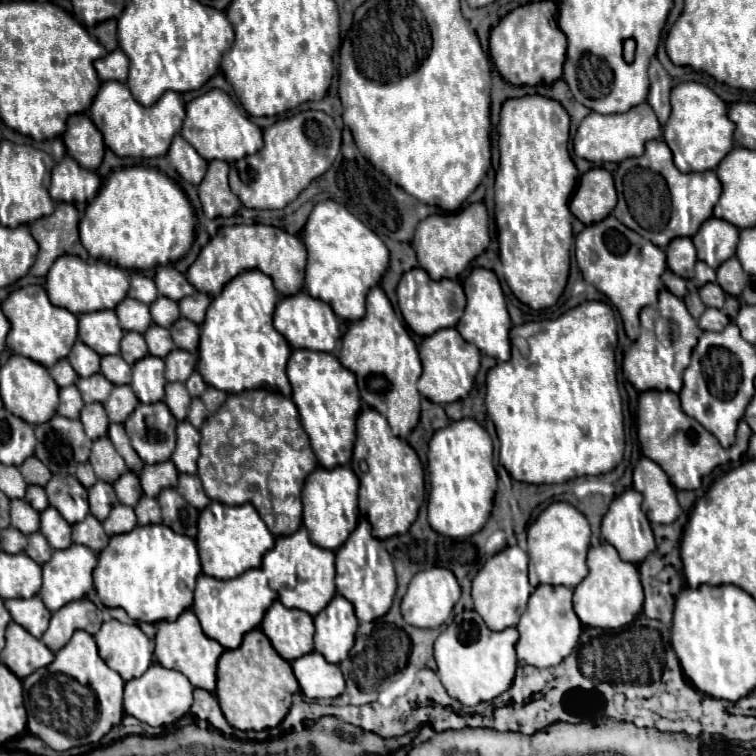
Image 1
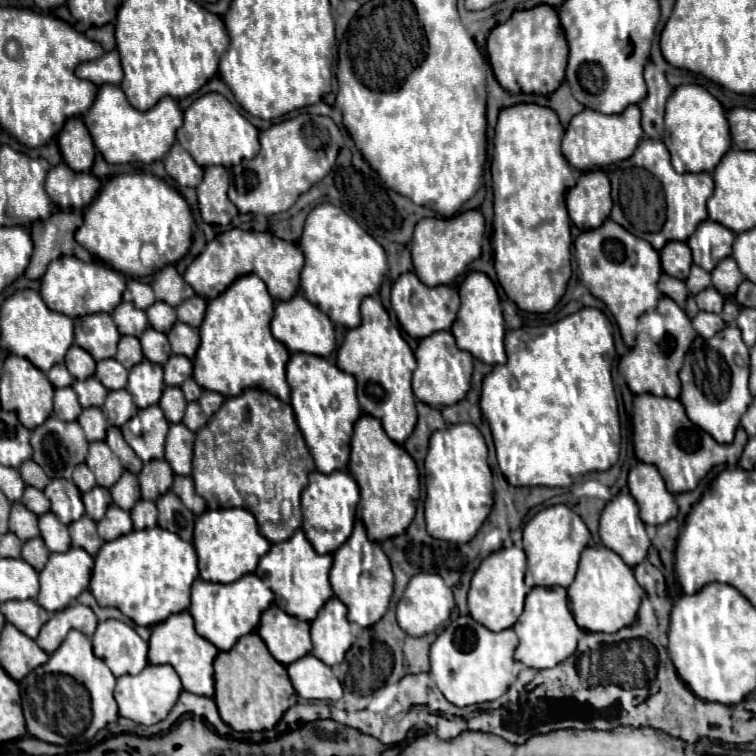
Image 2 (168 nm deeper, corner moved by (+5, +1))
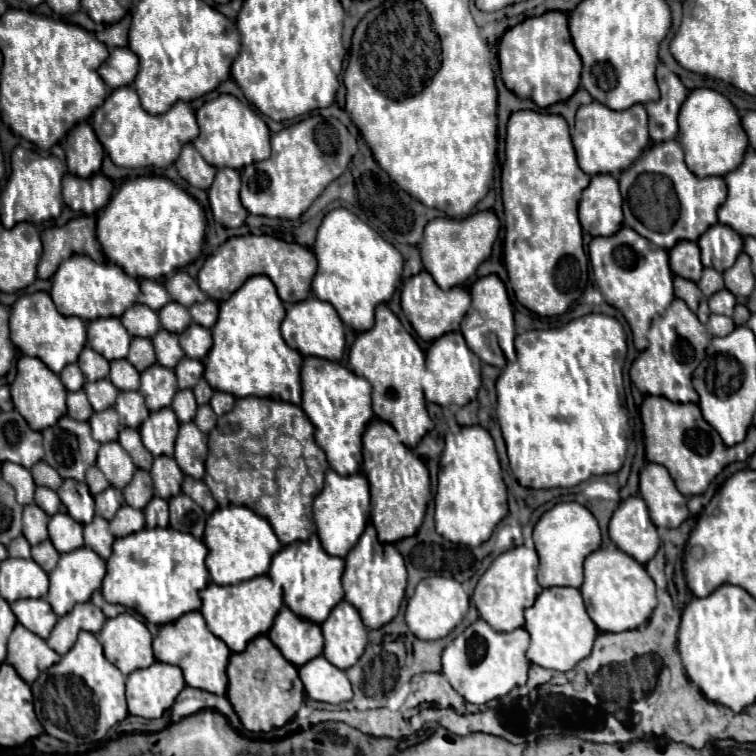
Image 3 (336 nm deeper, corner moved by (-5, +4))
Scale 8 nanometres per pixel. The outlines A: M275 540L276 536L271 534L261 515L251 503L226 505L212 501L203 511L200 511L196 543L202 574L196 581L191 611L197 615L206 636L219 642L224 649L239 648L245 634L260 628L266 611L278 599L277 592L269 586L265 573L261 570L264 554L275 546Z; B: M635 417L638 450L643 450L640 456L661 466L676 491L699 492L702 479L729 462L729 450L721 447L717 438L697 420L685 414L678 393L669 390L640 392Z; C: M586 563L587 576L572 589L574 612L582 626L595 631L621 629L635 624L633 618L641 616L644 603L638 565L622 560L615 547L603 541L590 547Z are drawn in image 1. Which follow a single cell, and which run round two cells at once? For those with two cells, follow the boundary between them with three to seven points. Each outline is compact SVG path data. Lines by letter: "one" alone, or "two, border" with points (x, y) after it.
A: two, border (260, 567), (247, 569), (230, 579), (219, 579), (202, 573)
B: one
C: one

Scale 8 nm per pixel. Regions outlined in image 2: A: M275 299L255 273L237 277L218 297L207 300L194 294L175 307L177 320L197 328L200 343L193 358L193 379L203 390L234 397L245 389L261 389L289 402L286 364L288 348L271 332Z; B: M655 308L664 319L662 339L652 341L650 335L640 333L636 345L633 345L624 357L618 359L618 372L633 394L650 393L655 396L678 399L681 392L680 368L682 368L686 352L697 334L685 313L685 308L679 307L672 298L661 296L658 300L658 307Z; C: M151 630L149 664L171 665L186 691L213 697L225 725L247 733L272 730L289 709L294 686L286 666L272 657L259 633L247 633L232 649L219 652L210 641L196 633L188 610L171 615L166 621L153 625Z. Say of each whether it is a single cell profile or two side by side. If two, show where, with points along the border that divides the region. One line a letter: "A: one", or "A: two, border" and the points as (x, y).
A: two, border (207, 300), (205, 313), (199, 328)
B: one
C: two, border (219, 652), (212, 663), (214, 671), (212, 676), (213, 696)

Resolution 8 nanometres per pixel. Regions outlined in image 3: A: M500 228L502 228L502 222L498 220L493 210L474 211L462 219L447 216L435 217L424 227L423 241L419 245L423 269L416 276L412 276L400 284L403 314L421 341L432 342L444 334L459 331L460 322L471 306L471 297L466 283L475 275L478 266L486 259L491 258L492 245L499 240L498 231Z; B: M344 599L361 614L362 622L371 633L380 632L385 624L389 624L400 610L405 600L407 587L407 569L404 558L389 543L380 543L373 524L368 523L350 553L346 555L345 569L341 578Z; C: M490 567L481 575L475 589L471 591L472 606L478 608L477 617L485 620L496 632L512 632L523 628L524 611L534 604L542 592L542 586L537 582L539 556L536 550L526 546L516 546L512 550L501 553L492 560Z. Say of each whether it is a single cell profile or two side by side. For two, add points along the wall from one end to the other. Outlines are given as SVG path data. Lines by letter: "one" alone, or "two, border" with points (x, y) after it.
A: two, border (423, 269), (443, 289), (461, 285), (465, 286)
B: one
C: one

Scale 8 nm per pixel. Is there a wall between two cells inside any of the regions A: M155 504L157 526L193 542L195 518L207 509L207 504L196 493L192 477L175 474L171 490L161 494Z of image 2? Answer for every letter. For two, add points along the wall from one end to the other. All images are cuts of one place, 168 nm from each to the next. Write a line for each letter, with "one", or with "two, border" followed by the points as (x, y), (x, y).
A: two, border (171, 489), (184, 503), (196, 516)

